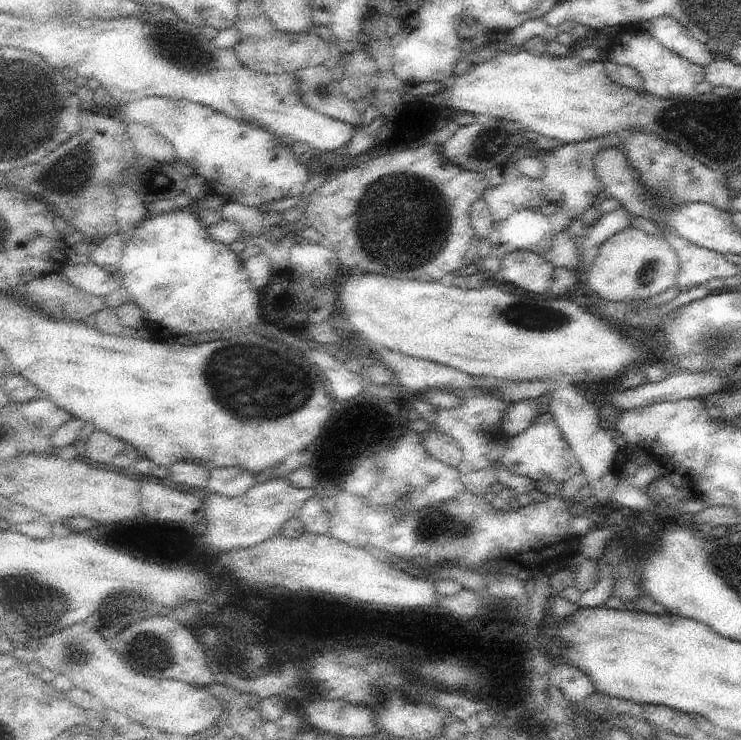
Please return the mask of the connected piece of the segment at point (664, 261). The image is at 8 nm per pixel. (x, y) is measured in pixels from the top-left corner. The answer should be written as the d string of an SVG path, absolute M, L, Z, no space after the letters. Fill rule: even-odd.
M631 226L622 230L621 233L616 233L614 236L607 238L607 241L602 243L583 281L589 285L596 297L604 300L640 302L653 296L658 296L659 299L663 298L669 288L675 287L679 270L678 255L662 235L651 235Z

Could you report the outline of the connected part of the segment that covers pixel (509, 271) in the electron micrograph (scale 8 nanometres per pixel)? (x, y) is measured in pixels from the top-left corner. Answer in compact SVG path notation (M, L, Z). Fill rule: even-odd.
M513 250L501 262L500 275L504 280L532 294L551 290L555 266L534 251Z

